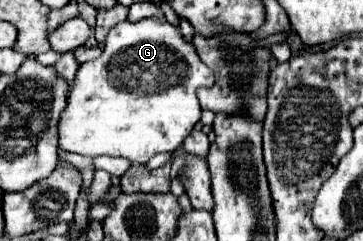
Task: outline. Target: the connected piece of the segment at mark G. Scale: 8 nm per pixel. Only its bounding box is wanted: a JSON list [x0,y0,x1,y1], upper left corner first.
[58,17,214,165]

